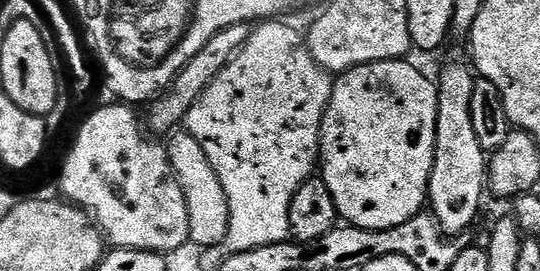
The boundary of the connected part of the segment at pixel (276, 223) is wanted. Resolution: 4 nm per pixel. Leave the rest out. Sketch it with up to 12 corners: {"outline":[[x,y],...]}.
{"outline":[[258,24],[184,132],[227,195],[226,254],[290,240],[333,81]]}

